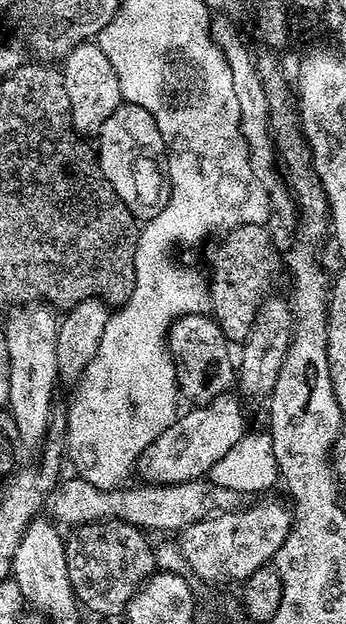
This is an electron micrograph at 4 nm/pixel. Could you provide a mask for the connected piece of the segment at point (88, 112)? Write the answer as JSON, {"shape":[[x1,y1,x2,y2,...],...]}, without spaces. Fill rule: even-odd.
{"shape":[[85,41,77,44,65,55,60,68,67,97,69,122,73,130,82,137,95,136,122,101,117,75,109,58,102,53,99,44]]}

